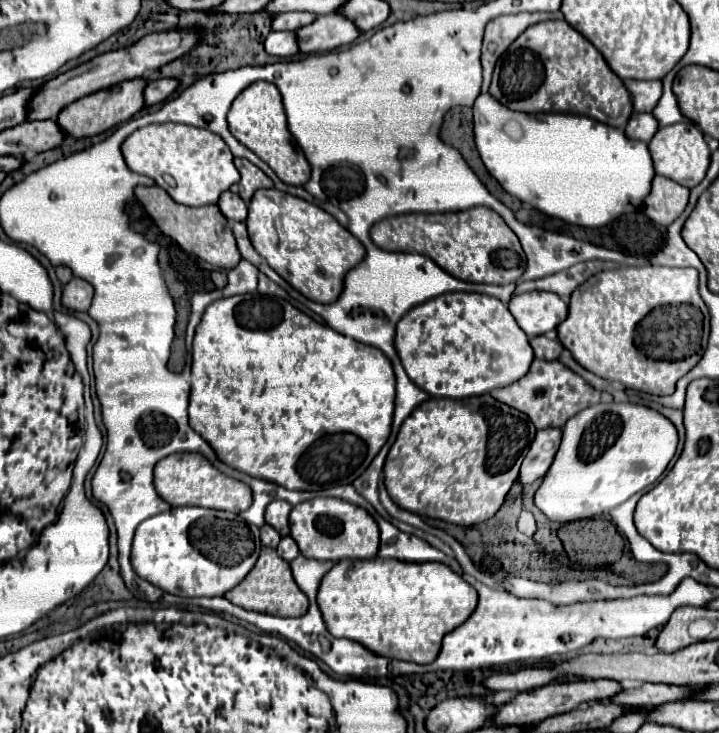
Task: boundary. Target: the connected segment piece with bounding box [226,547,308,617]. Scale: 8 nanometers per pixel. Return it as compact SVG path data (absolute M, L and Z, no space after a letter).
M262 547L260 563L256 563L256 567L252 569L252 575L248 575L248 579L244 579L240 587L234 587L232 591L228 591L226 599L244 609L280 615L280 617L300 617L304 615L304 611L308 611L308 597L296 585L290 563L280 559L276 549L270 547Z

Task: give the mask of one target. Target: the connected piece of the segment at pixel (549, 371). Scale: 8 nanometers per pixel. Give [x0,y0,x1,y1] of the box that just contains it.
[492,359,612,429]

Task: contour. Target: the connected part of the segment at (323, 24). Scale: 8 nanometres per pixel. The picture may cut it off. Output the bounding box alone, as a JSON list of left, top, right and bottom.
[296,13,360,53]

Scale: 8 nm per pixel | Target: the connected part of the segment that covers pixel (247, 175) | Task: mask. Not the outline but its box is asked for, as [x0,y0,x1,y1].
[234,159,272,203]

